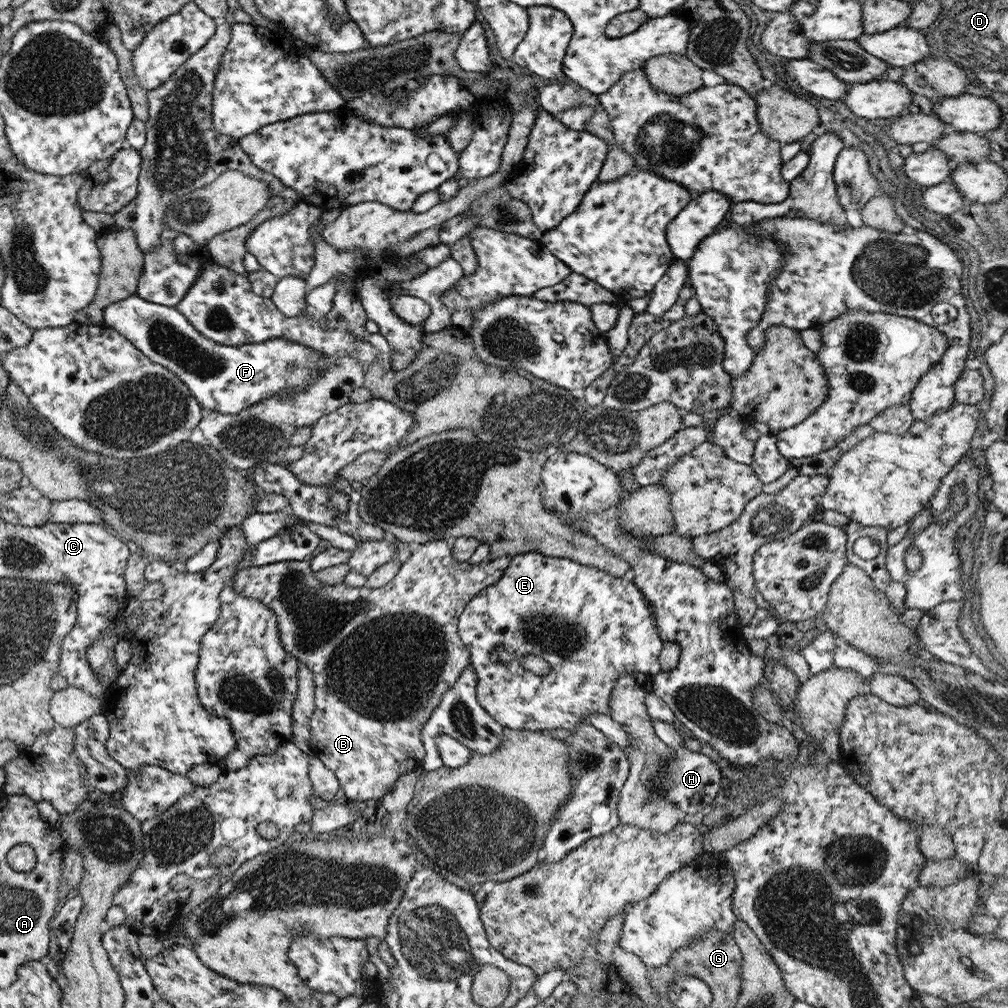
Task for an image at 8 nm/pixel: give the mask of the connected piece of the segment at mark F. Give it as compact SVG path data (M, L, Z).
M136 292L125 300L110 304L103 311L102 324L124 336L149 360L152 360L152 363L160 364L163 368L172 372L189 388L201 408L212 412L222 412L224 415L236 415L238 412L242 412L242 409L266 400L268 396L282 394L284 390L286 390L286 394L292 388L296 388L298 392L304 392L306 388L320 379L328 368L327 360L325 360L322 352L286 338L277 337L262 343L242 344L237 347L217 344L201 336L200 332L197 332L192 324L189 324L188 320L174 307L148 302L137 296Z

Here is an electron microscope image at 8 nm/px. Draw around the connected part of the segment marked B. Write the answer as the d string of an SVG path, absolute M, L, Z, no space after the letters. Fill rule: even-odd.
M442 538L441 540L432 540L420 546L415 546L412 556L401 564L400 570L394 581L391 581L380 588L368 588L368 586L360 586L360 588L350 588L344 583L338 584L322 584L315 577L315 573L311 569L310 559L287 560L279 563L270 563L260 566L242 565L242 569L233 576L234 589L240 595L258 599L276 611L278 615L278 630L280 631L280 640L283 642L284 650L288 654L296 657L302 664L306 665L315 682L315 707L312 711L310 719L310 748L311 754L318 757L330 771L334 773L339 781L340 789L344 791L346 801L352 801L358 804L376 804L394 787L396 781L402 773L414 771L416 767L420 767L424 758L425 750L422 744L422 729L424 724L442 700L442 695L452 687L458 680L458 677L464 671L464 668L470 665L470 652L464 646L460 635L458 634L459 616L463 612L469 600L472 600L477 594L480 594L484 588L498 583L501 577L504 577L508 564L512 562L512 555L506 555L496 559L483 560L480 563L470 564L469 561L456 561L452 556L451 548L452 540Z

